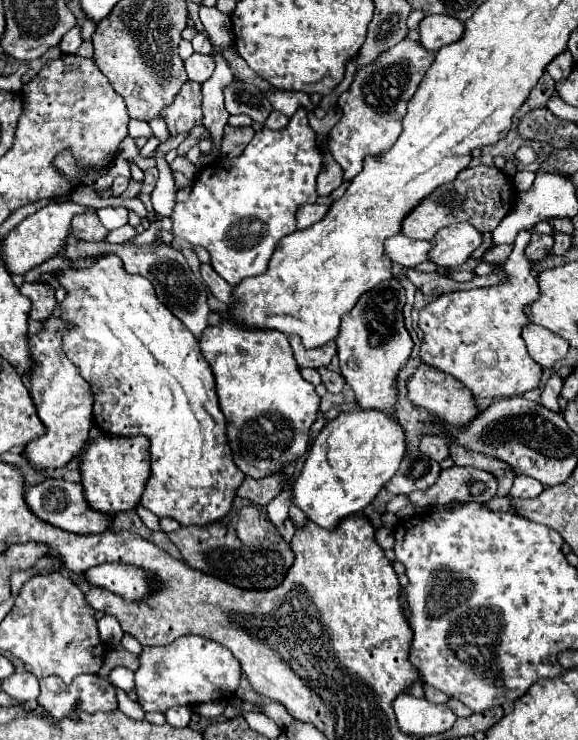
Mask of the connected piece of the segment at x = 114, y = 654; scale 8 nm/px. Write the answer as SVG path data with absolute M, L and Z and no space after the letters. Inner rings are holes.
M115 645L115 647L107 653L105 665L101 667L101 671L99 671L97 675L99 675L101 679L107 679L109 673L111 673L111 669L117 667L117 665L125 665L125 667L129 667L131 671L137 671L137 669L139 669L139 657L133 655L133 653L129 653L129 651L125 651L121 645Z

